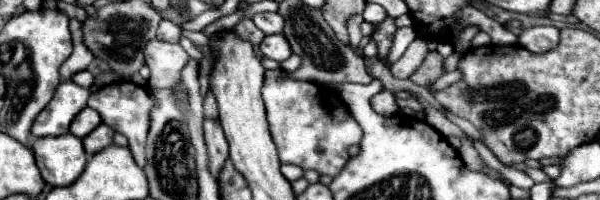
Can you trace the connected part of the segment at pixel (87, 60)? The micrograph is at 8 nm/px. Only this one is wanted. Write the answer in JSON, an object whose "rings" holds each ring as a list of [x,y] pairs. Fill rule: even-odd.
{"rings":[[[73,18],[71,20],[71,36],[73,36],[73,54],[61,64],[61,70],[59,70],[59,74],[61,74],[61,78],[63,80],[69,80],[75,72],[79,72],[79,70],[85,70],[91,62],[93,62],[93,54],[91,54],[91,50],[83,44],[83,30],[81,30],[81,26],[83,26],[83,22],[81,20],[77,20],[77,18]]]}

